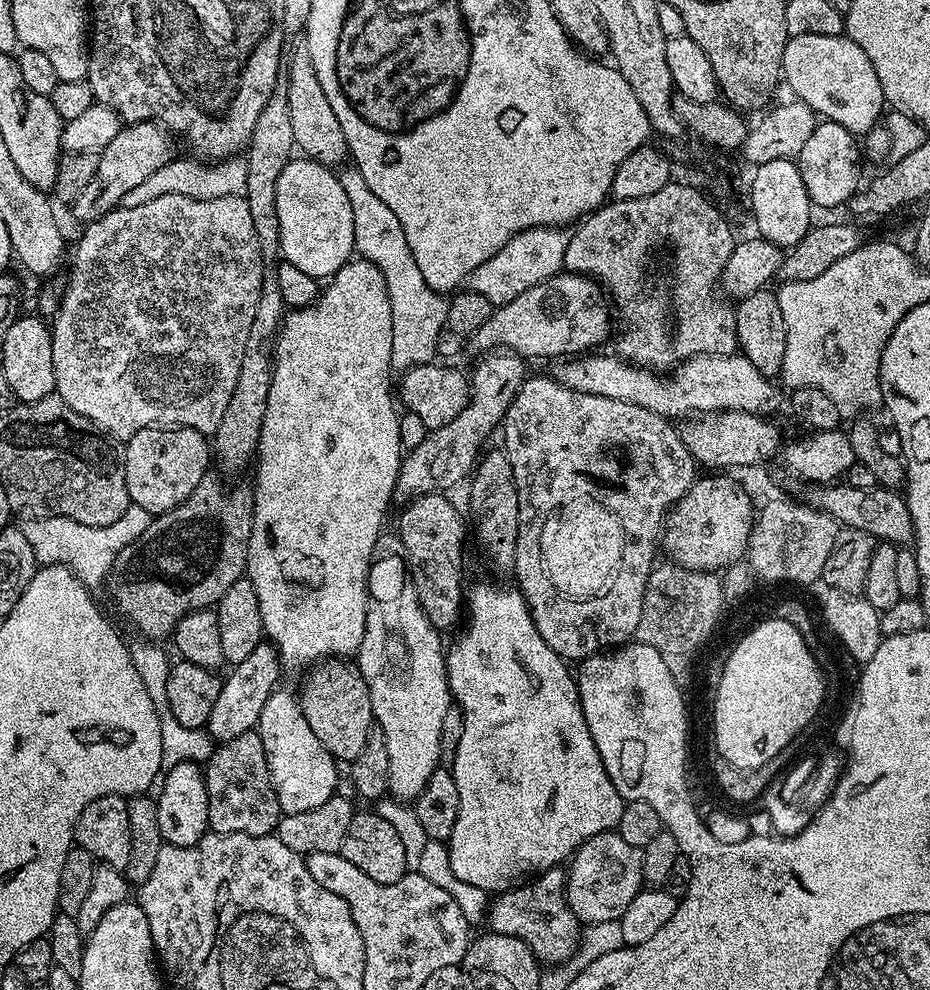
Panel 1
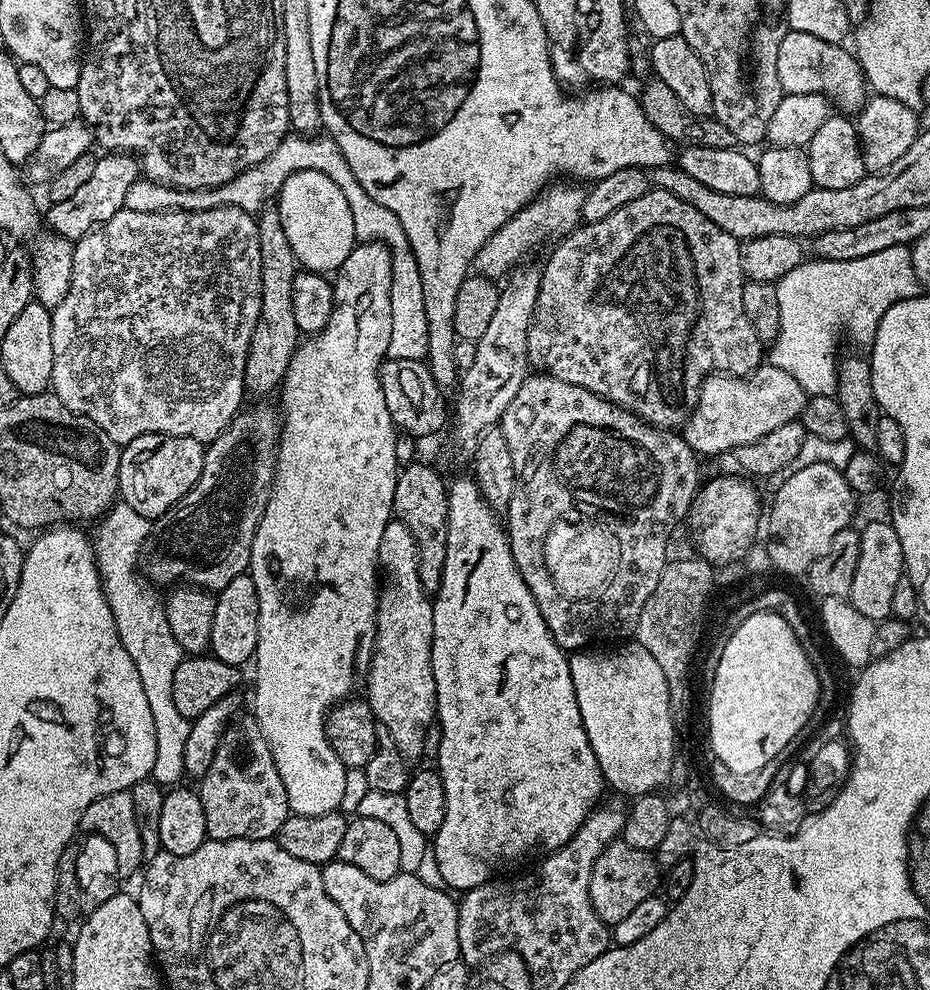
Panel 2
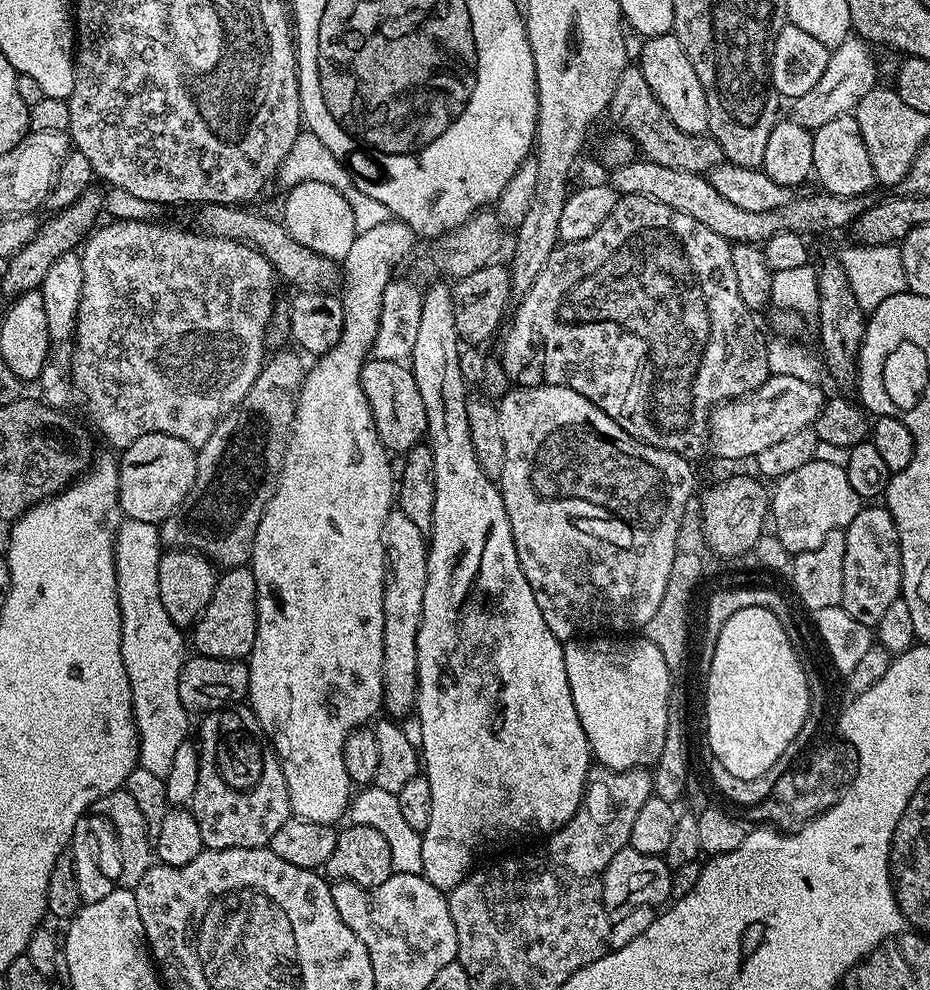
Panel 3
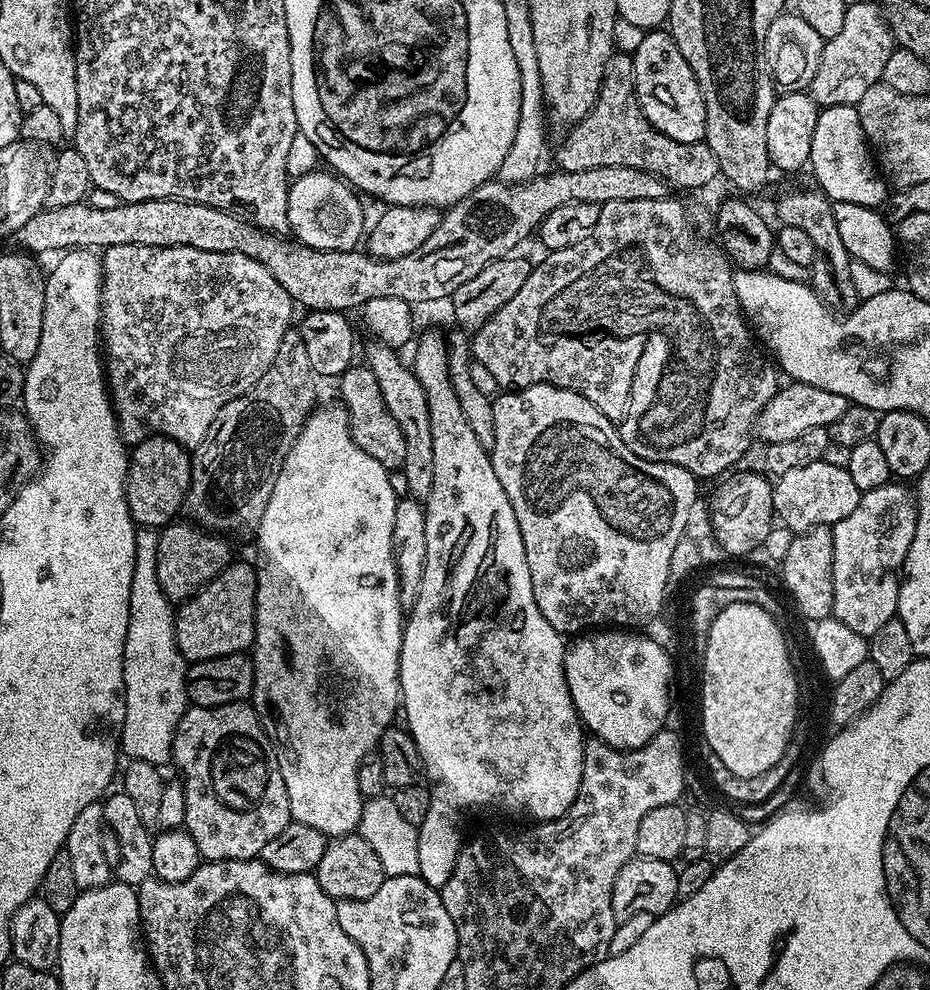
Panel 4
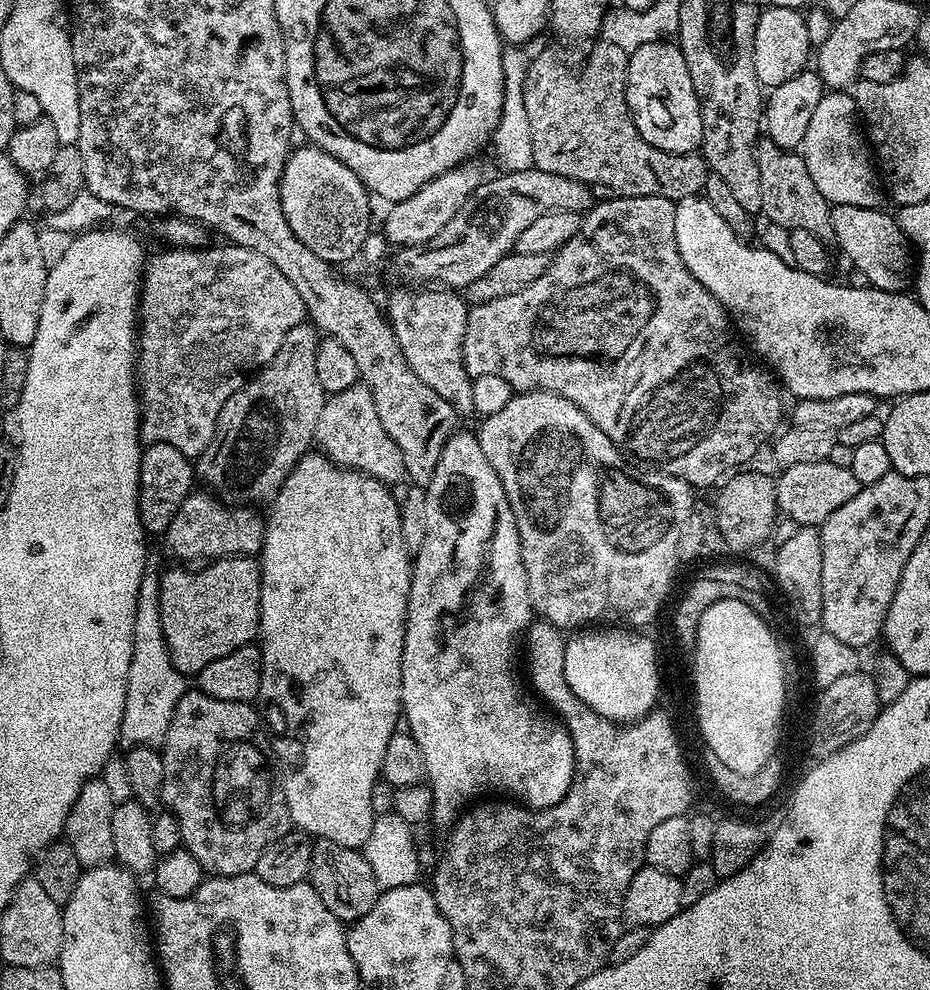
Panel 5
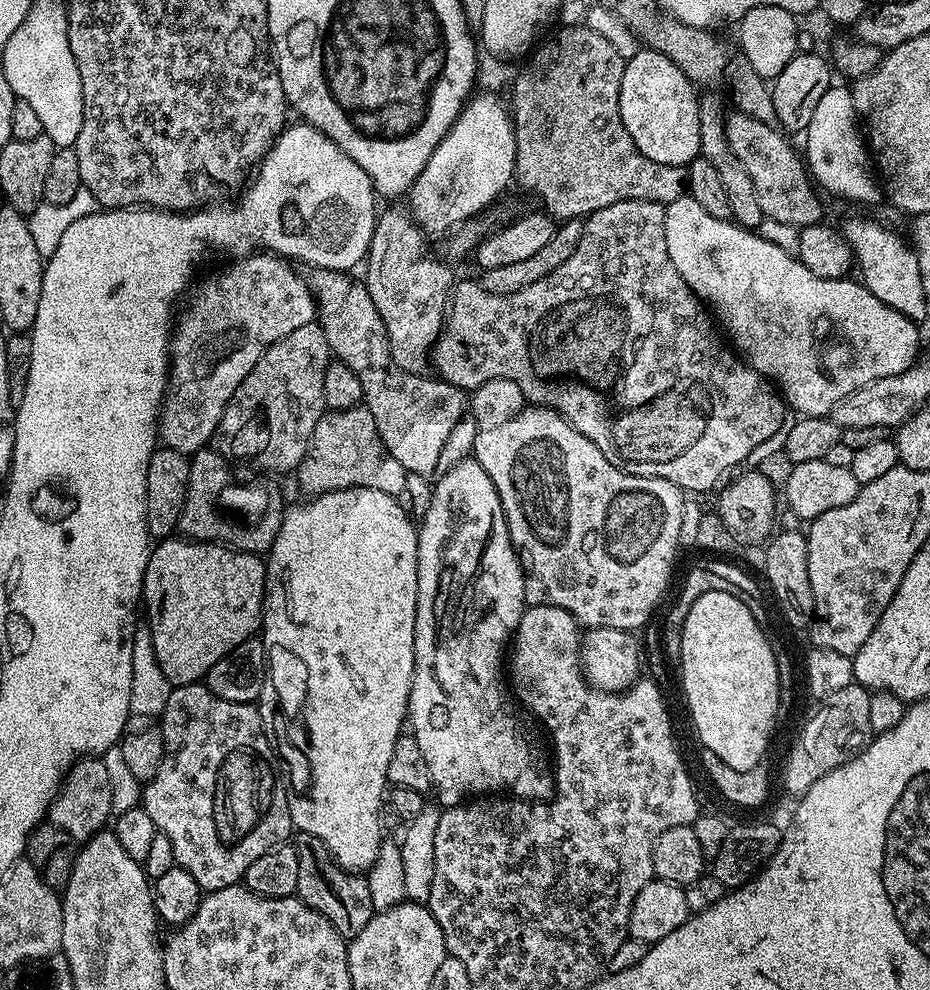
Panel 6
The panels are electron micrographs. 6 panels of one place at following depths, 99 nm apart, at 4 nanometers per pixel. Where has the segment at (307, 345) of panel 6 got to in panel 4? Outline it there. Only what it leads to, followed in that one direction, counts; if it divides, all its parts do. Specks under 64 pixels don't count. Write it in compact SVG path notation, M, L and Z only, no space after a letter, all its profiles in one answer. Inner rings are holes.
M298 330L288 331L282 338L282 346L278 346L278 354L274 354L274 362L270 362L270 370L266 370L246 394L226 402L226 406L218 410L218 418L214 418L206 438L191 453L192 481L186 501L187 519L191 523L225 538L240 536L243 532L255 533L262 514L266 514L266 502L270 502L270 494L274 494L274 482L278 482L282 462L286 462L286 454L290 454L309 414L317 407L316 383L318 377L310 366L302 334Z

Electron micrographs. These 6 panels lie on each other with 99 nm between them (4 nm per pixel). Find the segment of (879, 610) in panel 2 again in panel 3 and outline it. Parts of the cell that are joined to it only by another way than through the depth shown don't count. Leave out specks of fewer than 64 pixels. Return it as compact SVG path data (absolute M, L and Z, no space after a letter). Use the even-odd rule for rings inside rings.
M883 506L861 507L859 514L848 527L846 534L846 562L842 562L842 602L840 607L858 618L858 622L874 626L882 622L882 614L895 600L901 599L902 558L898 526Z

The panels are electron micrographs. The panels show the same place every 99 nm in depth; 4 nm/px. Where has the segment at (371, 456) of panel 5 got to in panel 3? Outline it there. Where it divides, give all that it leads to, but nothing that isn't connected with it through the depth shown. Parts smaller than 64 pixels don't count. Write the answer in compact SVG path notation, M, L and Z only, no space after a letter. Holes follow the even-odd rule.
M369 358L362 366L360 385L372 411L378 438L389 453L407 453L408 449L415 448L425 439L428 431L426 410L422 406L422 394L418 392L418 382L414 382L411 367L398 360Z

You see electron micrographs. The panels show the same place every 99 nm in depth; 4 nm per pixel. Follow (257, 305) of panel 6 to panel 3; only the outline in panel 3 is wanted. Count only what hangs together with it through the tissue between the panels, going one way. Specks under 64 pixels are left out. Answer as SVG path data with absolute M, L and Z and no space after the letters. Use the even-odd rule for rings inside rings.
M117 220L108 225L97 227L85 239L82 251L79 253L82 266L82 294L78 302L76 315L76 330L72 348L72 364L70 363L70 379L73 389L84 399L88 407L88 416L96 423L96 428L116 447L116 450L129 448L142 434L161 432L174 438L182 438L182 442L199 446L210 438L216 429L216 423L230 411L254 386L254 378L258 378L260 369L266 359L266 341L268 338L268 323L277 307L276 284L278 276L272 263L251 244L242 240L231 240L221 236L211 235L203 230L196 232L179 232L176 228L163 228L160 222L147 220Z

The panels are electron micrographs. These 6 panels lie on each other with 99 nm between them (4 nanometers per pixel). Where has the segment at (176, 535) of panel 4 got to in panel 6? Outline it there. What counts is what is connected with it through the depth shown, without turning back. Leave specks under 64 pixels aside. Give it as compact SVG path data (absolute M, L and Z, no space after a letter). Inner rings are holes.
M208 446L201 448L199 452L191 457L188 493L184 499L184 509L180 512L179 531L190 540L203 540L213 544L223 544L241 552L267 553L278 534L280 524L284 520L286 503L284 504L283 498L280 497L279 490L272 488L268 492L268 501L265 504L260 500L256 500L252 504L250 497L243 496L234 485L228 484L228 464L229 461L221 456L219 451L213 450Z

